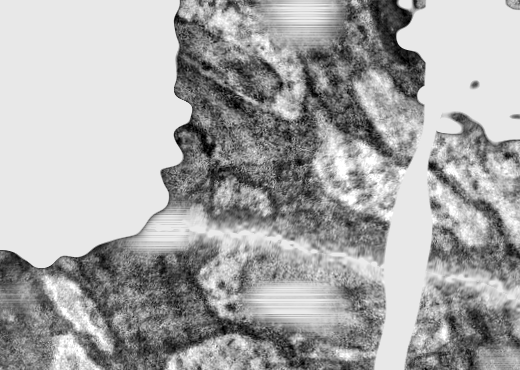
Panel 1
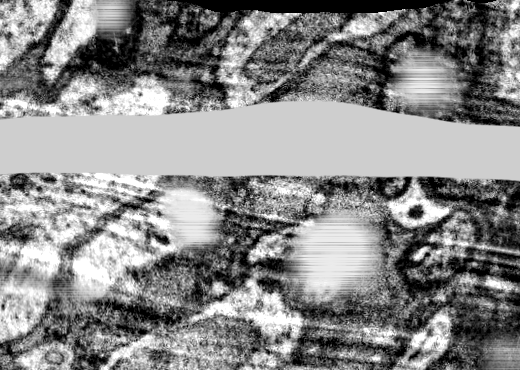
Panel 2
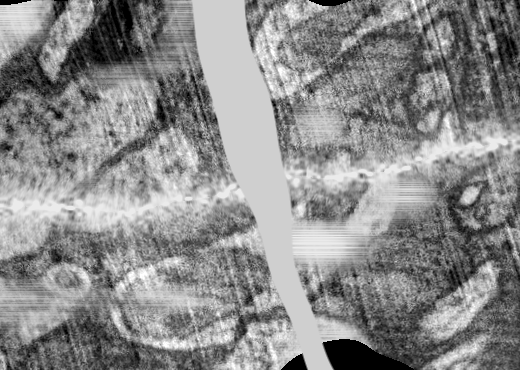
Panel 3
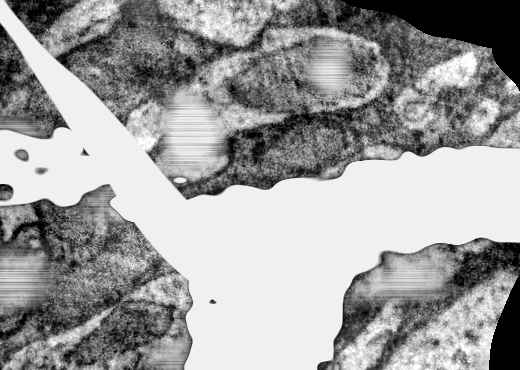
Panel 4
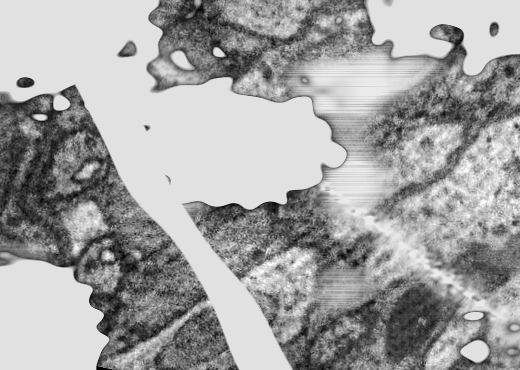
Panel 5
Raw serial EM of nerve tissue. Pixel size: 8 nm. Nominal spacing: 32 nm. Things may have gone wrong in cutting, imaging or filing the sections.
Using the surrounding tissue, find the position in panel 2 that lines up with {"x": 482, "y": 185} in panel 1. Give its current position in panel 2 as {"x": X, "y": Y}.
{"x": 75, "y": 221}

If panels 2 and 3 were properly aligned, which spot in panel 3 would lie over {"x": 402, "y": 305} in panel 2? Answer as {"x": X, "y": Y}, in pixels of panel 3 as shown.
{"x": 456, "y": 244}

